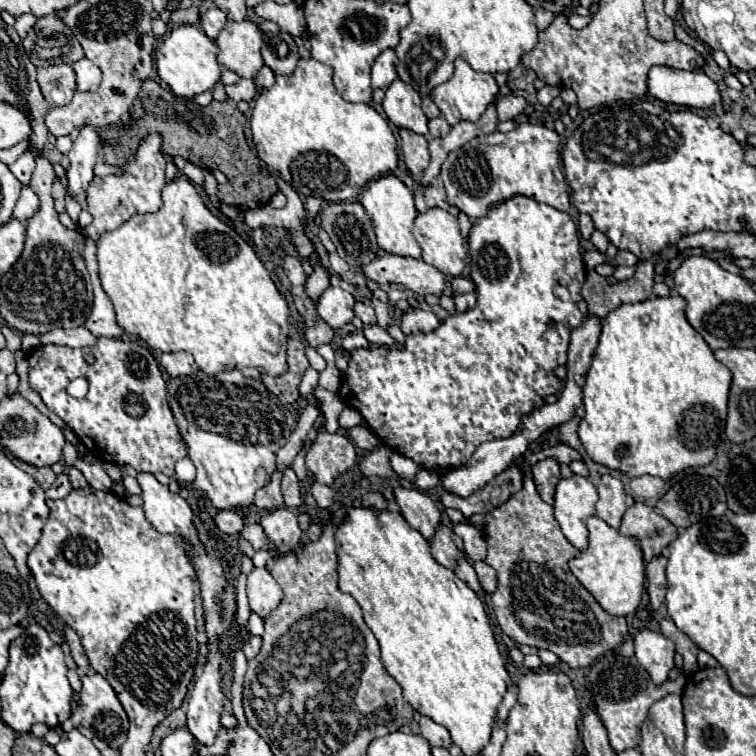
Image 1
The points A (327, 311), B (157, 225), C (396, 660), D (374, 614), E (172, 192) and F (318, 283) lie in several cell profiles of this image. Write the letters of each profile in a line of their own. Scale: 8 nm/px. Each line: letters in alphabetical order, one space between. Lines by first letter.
A
B E
C D
F

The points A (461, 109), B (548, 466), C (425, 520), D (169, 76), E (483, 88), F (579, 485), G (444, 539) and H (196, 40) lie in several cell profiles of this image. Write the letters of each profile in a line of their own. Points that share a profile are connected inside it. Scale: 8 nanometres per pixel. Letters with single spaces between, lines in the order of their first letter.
A E
B
C
D H
F
G

